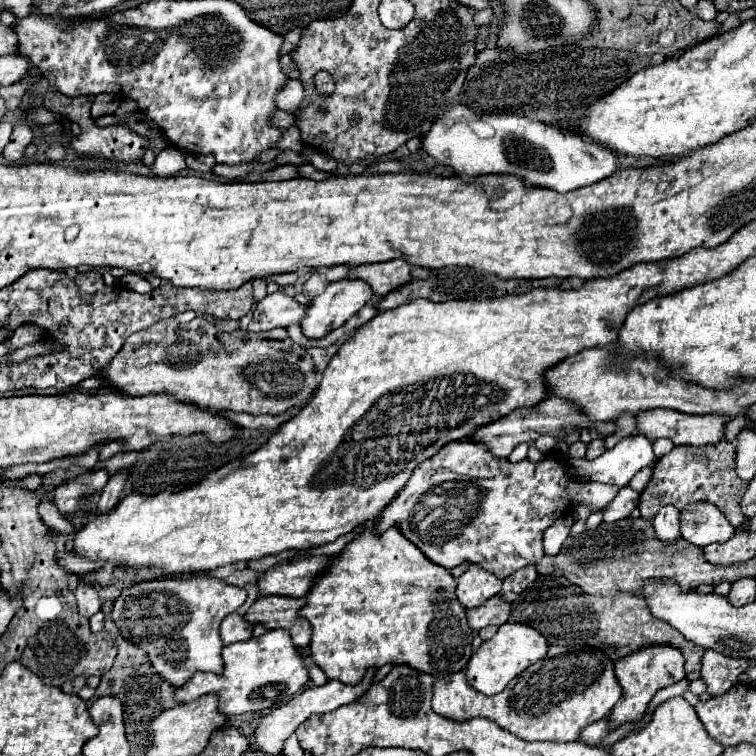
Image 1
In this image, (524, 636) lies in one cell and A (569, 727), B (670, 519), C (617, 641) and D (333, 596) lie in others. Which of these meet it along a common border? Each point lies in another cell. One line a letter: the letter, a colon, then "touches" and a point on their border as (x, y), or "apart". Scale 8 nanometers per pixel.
A: touches (506, 685)
B: apart
C: touches (531, 627)
D: touches (468, 661)

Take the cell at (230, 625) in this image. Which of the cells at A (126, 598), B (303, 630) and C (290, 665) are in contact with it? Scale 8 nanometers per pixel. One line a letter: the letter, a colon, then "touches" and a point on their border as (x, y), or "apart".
A: touches (220, 625)
B: touches (248, 621)
C: touches (238, 641)

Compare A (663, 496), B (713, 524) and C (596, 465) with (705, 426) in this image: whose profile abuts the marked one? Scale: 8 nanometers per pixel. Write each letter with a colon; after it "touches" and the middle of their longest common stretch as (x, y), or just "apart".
A: touches (700, 445)
B: apart
C: touches (644, 435)

